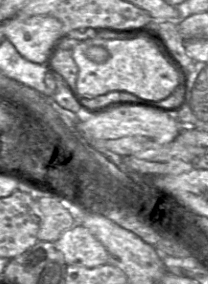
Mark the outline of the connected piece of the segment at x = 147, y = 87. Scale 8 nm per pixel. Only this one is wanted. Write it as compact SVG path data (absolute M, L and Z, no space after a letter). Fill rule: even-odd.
M144 33L133 39L110 38L97 34L84 34L86 40L79 42L71 51L72 58L78 68L75 83L77 93L84 99L95 98L113 91L124 91L135 95L142 101L157 103L170 95L176 94L178 85L178 74L162 53L156 38ZM91 46L100 46L108 51L109 57L104 63L91 61L86 51Z

